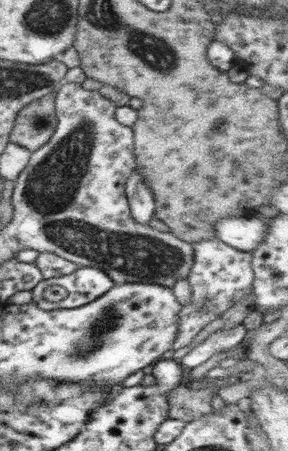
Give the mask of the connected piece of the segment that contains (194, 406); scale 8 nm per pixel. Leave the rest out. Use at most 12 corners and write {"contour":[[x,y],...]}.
{"contour":[[220,387],[168,392],[168,417],[190,422],[211,413]]}

